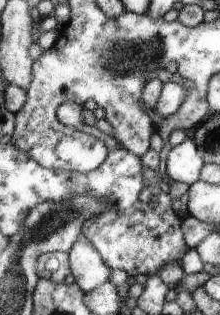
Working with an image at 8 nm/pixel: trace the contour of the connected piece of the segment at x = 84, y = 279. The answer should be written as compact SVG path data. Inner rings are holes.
M82 233L76 238L67 254L72 277L78 287L86 293L110 279L110 268Z

